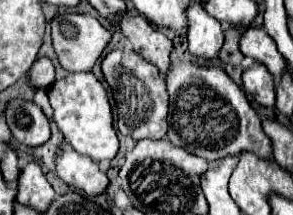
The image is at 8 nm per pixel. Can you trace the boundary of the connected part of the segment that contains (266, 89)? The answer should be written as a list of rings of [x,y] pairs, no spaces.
[[[261,62],[243,72],[245,92],[261,106],[275,106],[275,80],[273,74]]]

